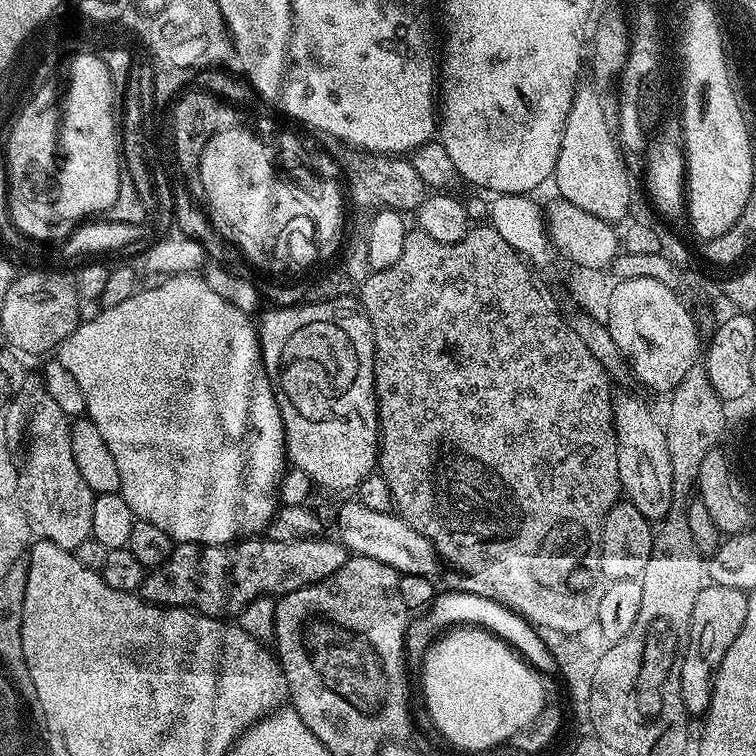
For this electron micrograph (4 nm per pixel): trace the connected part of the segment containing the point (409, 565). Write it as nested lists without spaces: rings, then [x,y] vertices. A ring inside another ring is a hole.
[[[352,502],[341,506],[336,516],[336,528],[340,531],[340,543],[349,553],[374,558],[405,576],[435,577],[438,565],[436,547],[425,536],[418,534],[418,530],[414,530],[414,526],[407,524],[399,514],[370,510],[363,508],[359,502]]]

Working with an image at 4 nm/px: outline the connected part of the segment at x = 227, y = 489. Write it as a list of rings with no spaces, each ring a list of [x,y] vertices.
[[[169,275],[161,279],[153,288],[141,287],[126,302],[118,302],[118,306],[104,308],[98,318],[86,322],[81,320],[58,349],[58,358],[70,374],[74,374],[78,386],[82,386],[82,394],[86,398],[84,407],[87,419],[98,426],[106,446],[110,446],[110,454],[114,454],[114,463],[118,465],[121,496],[126,498],[126,506],[130,506],[137,520],[154,522],[161,530],[170,534],[173,542],[181,544],[230,544],[241,538],[252,538],[263,533],[268,523],[276,514],[278,507],[278,489],[281,487],[286,471],[288,448],[284,444],[284,427],[282,414],[276,401],[274,381],[264,368],[264,353],[260,350],[260,334],[253,317],[249,313],[238,310],[238,306],[230,306],[226,298],[206,286],[203,275]]]

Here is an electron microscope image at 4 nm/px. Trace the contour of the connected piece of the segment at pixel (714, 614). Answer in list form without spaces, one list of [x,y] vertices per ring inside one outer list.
[[[711,582],[705,583],[704,589],[694,601],[688,655],[684,657],[682,666],[682,702],[693,717],[703,717],[708,711],[716,672],[722,666],[722,658],[726,658],[726,650],[734,646],[734,638],[738,638],[742,622],[746,622],[747,605],[748,592],[745,589],[718,586]]]

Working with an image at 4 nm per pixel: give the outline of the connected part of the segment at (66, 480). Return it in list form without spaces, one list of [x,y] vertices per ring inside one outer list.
[[[25,379],[24,385],[8,404],[6,426],[2,431],[8,439],[20,470],[20,500],[33,533],[39,539],[74,550],[82,542],[92,539],[90,514],[94,514],[94,494],[86,486],[78,466],[74,463],[74,450],[70,446],[70,417],[50,398],[43,383]]]

